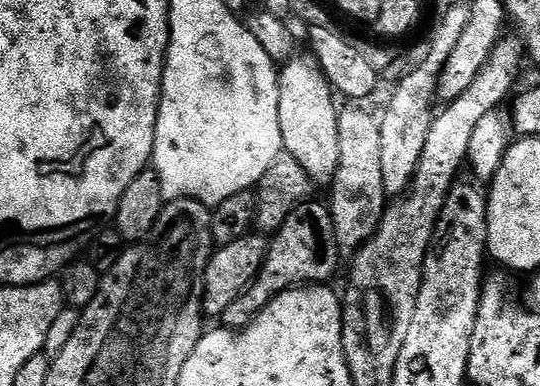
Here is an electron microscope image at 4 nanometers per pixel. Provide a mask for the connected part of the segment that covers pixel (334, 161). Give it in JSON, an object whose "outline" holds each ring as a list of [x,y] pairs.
{"outline":[[[293,56],[284,63],[285,66],[281,70],[281,75],[277,78],[277,130],[281,133],[281,142],[285,145],[284,153],[288,157],[299,160],[299,164],[303,164],[303,168],[309,173],[310,179],[317,180],[317,178],[329,178],[332,179],[339,167],[339,130],[338,127],[331,122],[331,116],[333,114],[333,98],[335,99],[334,91],[331,89],[326,77],[321,73],[320,69],[312,61],[304,62],[303,59]]]}

